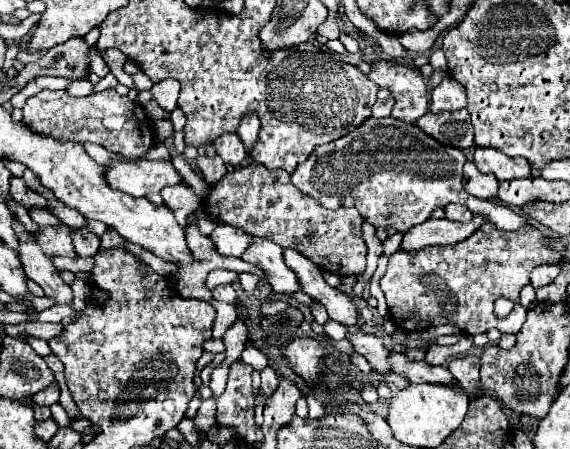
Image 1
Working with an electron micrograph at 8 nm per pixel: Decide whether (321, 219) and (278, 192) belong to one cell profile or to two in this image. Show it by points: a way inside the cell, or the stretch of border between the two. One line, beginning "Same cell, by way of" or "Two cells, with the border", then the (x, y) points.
Same cell, by way of (298, 208)

